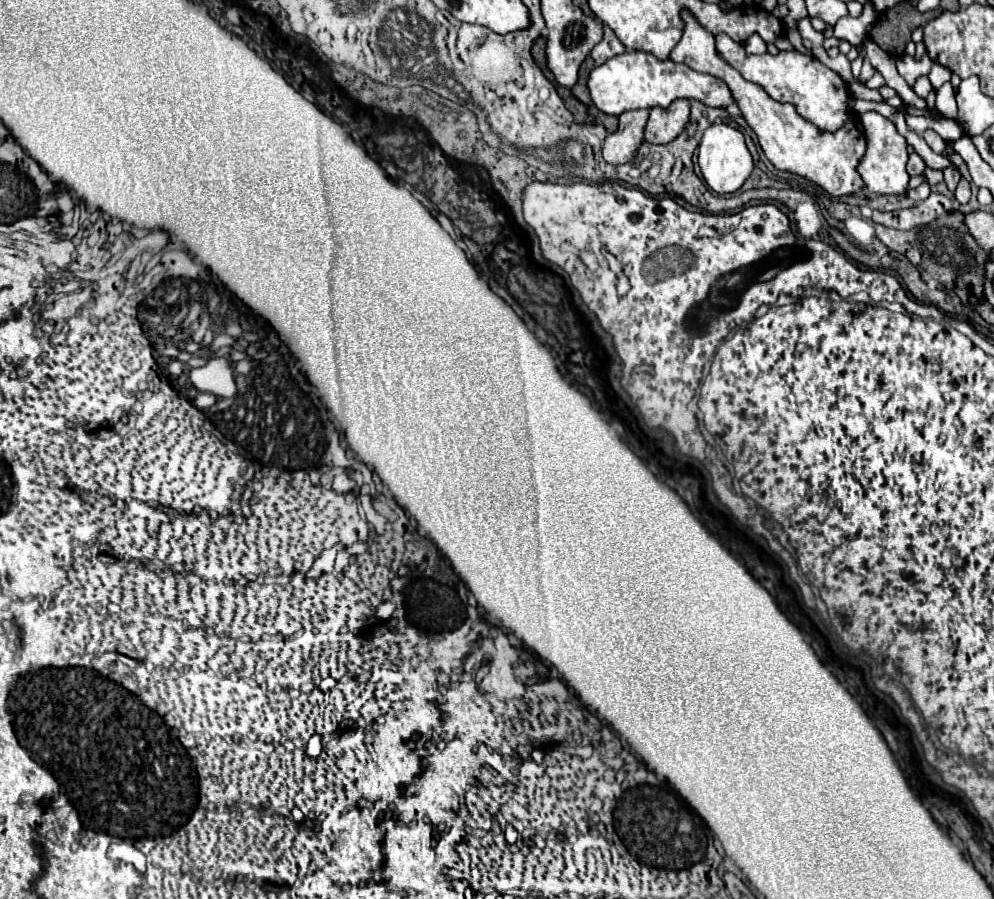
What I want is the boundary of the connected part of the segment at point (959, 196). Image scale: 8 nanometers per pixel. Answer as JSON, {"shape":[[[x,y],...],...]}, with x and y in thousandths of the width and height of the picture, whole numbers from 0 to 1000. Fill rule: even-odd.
{"shape":[[[970,197],[966,199],[964,210],[960,212],[960,219],[962,219],[962,224],[964,224],[964,226],[968,226],[968,228],[970,228],[970,226],[974,226],[974,221],[976,221],[976,204],[974,204]]]}

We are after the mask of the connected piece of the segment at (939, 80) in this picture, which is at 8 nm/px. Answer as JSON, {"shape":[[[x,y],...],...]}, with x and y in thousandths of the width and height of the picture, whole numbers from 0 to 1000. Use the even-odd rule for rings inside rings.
{"shape":[[[940,70],[940,75],[938,75],[938,79],[936,79],[936,83],[934,83],[934,88],[938,90],[938,95],[940,95],[940,99],[944,99],[948,92],[952,92],[952,90],[956,90],[956,77],[952,77],[950,72],[946,72],[946,70]]]}

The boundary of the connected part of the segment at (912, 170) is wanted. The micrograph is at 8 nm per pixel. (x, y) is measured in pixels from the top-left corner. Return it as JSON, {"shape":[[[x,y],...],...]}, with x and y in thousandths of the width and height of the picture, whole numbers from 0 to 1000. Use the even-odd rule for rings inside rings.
{"shape":[[[918,170],[915,172],[915,177],[913,177],[911,182],[911,189],[916,197],[924,197],[924,195],[928,195],[932,184],[930,179],[928,179],[928,175],[924,172],[924,170]]]}

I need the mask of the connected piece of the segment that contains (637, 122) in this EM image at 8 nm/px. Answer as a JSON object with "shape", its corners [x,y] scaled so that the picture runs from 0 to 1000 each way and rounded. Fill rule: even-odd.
{"shape":[[[640,121],[640,123],[628,123],[624,130],[622,146],[614,148],[608,157],[608,179],[616,184],[624,181],[634,181],[640,170],[644,159],[648,157],[648,139],[652,132],[650,121]]]}

